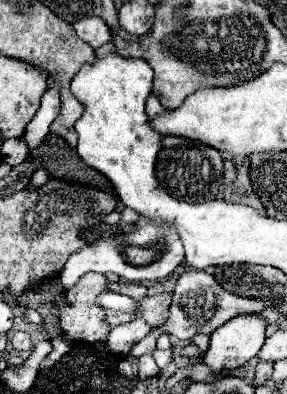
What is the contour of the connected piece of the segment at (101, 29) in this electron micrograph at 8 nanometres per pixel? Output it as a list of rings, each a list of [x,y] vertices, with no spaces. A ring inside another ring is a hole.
[[[96,16],[82,18],[80,22],[74,24],[74,30],[76,30],[78,38],[88,42],[92,48],[100,48],[100,46],[108,44],[112,38],[106,22],[102,22],[102,18],[96,18]]]

